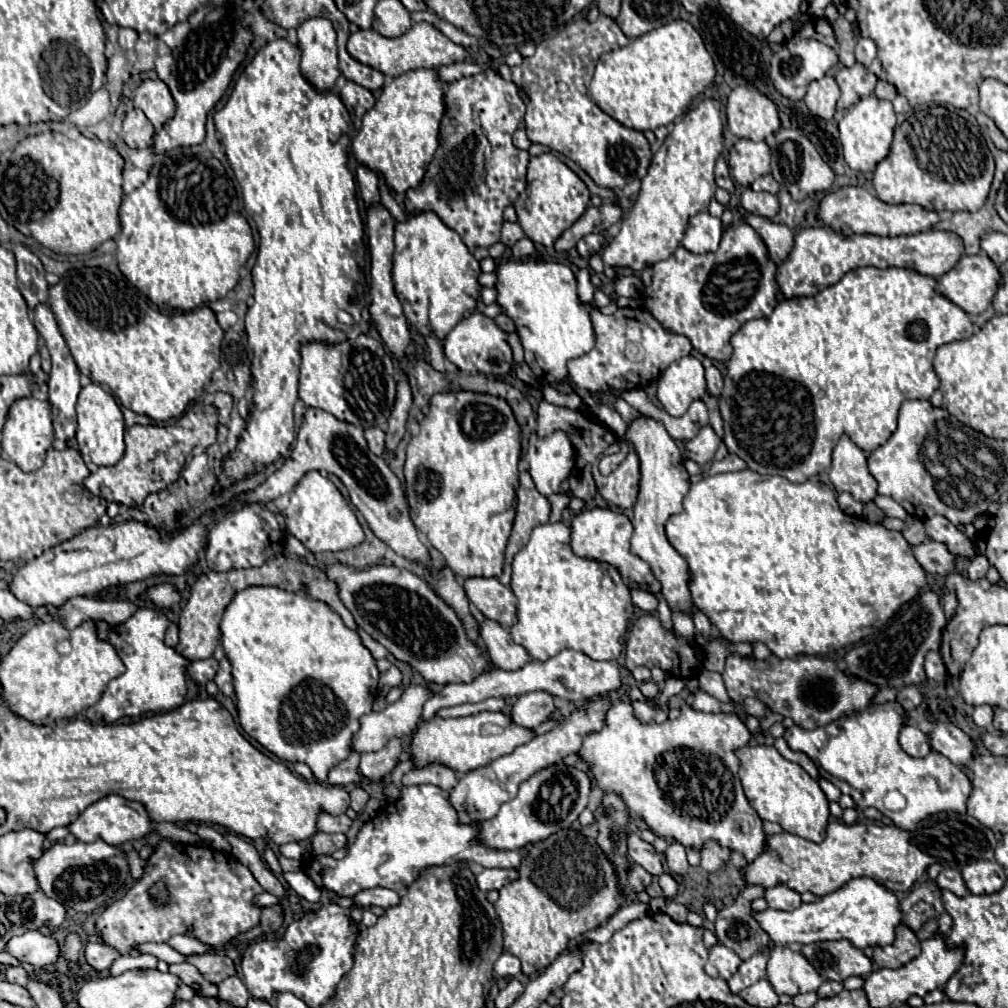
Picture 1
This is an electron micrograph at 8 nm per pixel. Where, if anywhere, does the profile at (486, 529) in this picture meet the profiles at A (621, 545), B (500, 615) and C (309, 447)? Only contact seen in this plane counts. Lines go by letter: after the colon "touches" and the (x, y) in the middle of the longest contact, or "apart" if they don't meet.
A: apart
B: touches (480, 576)
C: touches (414, 524)

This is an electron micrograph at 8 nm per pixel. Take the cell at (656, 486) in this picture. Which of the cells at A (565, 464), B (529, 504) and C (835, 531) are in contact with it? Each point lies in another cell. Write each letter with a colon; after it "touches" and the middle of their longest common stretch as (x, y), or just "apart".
A: apart
B: apart
C: touches (677, 550)

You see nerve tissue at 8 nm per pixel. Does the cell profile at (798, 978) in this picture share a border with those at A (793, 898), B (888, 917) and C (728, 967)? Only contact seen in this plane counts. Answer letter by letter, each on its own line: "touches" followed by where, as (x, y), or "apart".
A: apart
B: touches (781, 945)
C: apart

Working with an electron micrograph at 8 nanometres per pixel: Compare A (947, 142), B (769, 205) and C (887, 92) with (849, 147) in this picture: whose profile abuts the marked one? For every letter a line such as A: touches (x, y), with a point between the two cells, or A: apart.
A: touches (890, 148)
B: apart
C: touches (881, 99)

